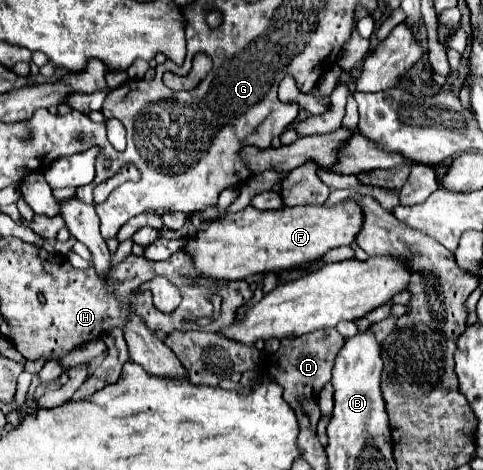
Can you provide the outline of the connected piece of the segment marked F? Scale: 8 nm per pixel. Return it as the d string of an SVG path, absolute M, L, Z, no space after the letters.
M340 202L332 208L326 206L296 206L296 208L282 208L282 210L258 210L254 206L246 206L240 212L228 214L218 220L210 220L206 230L184 236L182 252L192 260L196 274L202 278L210 278L214 282L232 282L232 280L246 280L258 272L278 272L278 270L292 270L302 264L310 264L324 256L330 248L348 246L354 242L358 230L362 226L362 212L354 202Z

